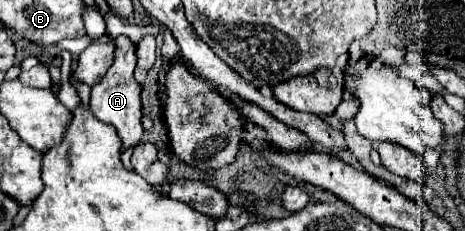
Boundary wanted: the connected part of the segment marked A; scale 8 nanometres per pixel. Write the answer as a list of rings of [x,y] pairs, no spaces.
[[[126,36],[114,38],[114,62],[104,74],[104,78],[96,86],[92,86],[90,94],[90,112],[104,124],[112,124],[116,128],[118,136],[122,138],[122,150],[136,146],[144,134],[144,128],[140,124],[142,118],[140,84],[134,80],[134,68],[136,68],[136,46]]]

